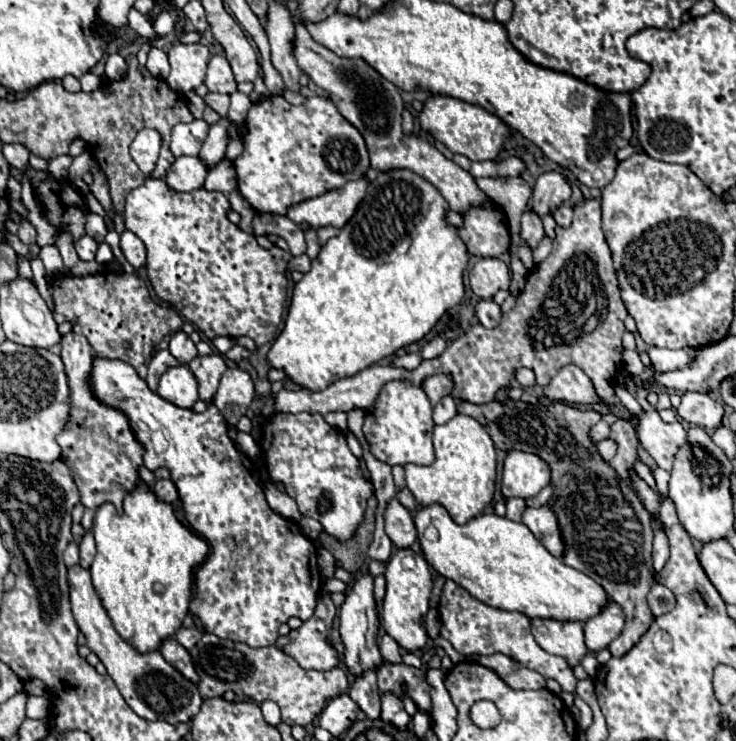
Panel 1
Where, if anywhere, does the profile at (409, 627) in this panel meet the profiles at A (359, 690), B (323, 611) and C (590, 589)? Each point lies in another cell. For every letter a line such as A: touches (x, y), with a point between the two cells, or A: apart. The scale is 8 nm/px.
A: apart
B: apart
C: touches (426, 560)

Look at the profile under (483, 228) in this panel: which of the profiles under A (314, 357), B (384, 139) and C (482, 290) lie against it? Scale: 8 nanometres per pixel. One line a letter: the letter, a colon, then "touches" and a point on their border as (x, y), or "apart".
A: touches (463, 241)
B: touches (477, 207)
C: touches (489, 256)

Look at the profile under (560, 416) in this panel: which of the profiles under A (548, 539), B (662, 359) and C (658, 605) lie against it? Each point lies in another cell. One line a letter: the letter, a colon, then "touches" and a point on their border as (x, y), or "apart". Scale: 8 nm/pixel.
A: touches (558, 528)
B: apart
C: touches (647, 602)

